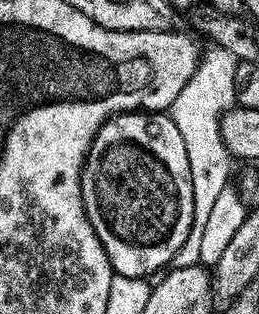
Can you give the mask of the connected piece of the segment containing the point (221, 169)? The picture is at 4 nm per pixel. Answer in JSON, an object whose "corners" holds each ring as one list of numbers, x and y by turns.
{"corners":[[214,45,208,46,200,56,193,77,185,88,177,95,177,100,169,108,174,125,184,138,186,156,189,159,190,180,193,181,193,221,190,223,189,234,181,249,172,259,174,268,195,267,200,264,200,243,204,226,221,191,230,184,232,156,220,137,219,123,224,111,229,111,236,104,239,82,235,76,237,60,225,49]]}

